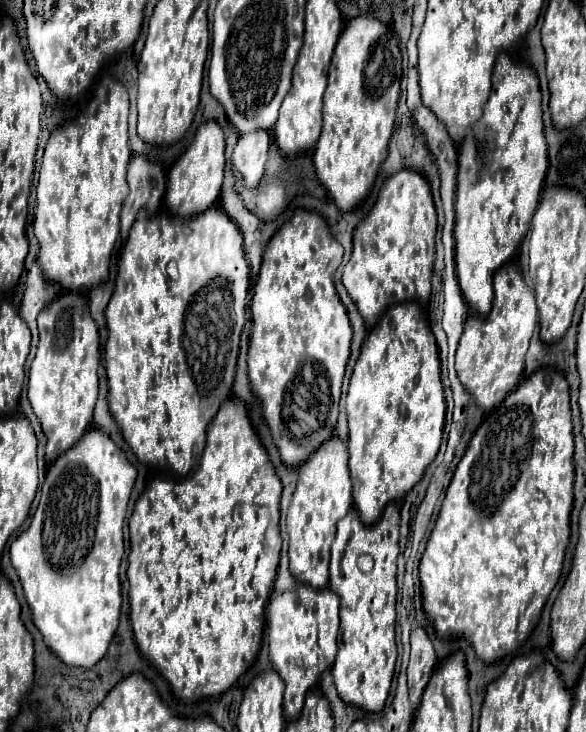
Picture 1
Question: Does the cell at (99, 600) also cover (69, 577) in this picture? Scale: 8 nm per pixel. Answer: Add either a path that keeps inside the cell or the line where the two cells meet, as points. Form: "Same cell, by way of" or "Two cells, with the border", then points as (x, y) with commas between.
Same cell, by way of (87, 589)

